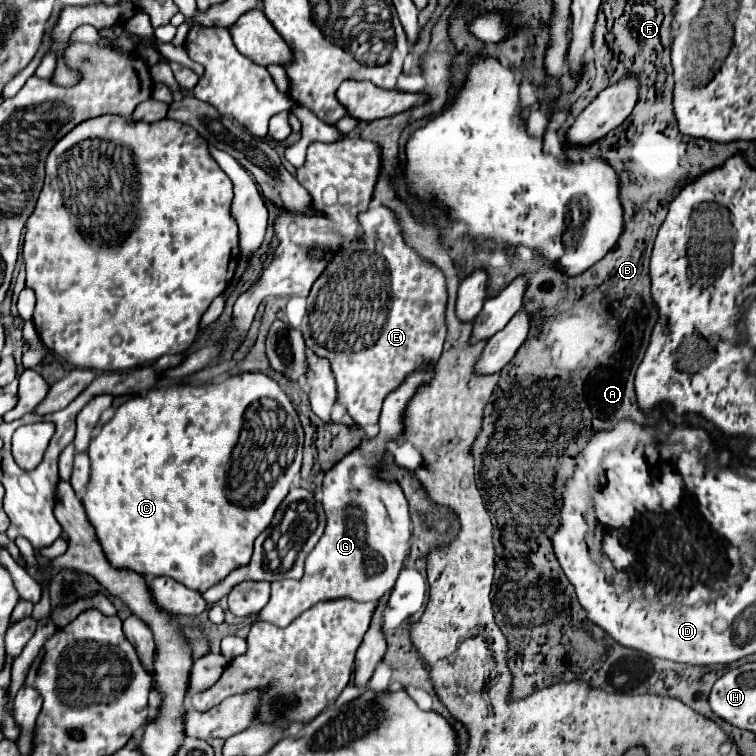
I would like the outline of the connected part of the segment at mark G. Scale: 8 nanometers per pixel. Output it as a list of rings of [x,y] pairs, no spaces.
[[[425,364],[425,368],[411,372],[403,380],[399,388],[395,388],[383,402],[381,418],[379,418],[379,434],[375,438],[363,440],[355,450],[351,450],[343,460],[339,460],[323,480],[323,506],[327,512],[327,528],[317,546],[311,550],[311,556],[305,560],[305,574],[301,580],[275,580],[271,582],[271,598],[267,606],[255,614],[257,620],[269,622],[275,626],[289,626],[295,618],[299,618],[305,610],[315,606],[323,600],[333,600],[341,596],[349,596],[357,602],[371,602],[379,600],[385,592],[389,592],[395,586],[395,580],[405,564],[407,552],[409,552],[409,536],[411,536],[411,518],[409,518],[409,504],[407,498],[395,480],[387,480],[385,474],[385,456],[387,456],[387,444],[395,442],[403,436],[403,412],[407,410],[407,404],[411,404],[411,396],[419,392],[423,384],[429,384],[435,378],[435,364]]]

